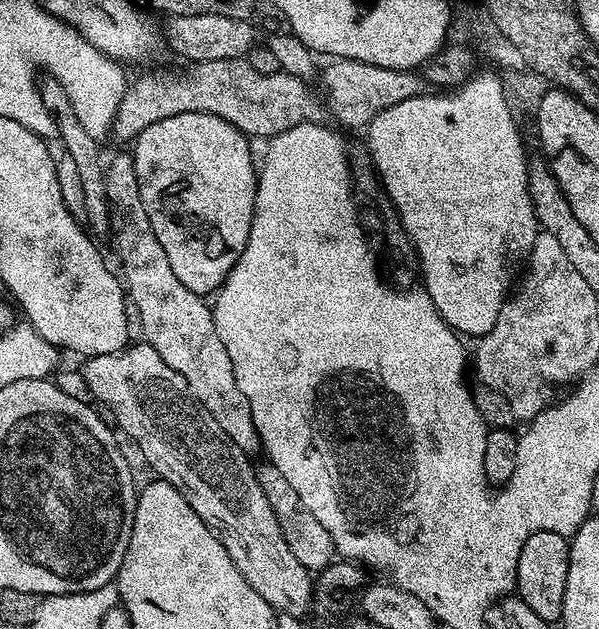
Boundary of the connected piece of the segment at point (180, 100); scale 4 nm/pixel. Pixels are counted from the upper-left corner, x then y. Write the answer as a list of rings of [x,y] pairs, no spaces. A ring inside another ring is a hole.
[[[245,58],[226,61],[206,61],[185,66],[185,71],[176,71],[173,75],[140,75],[127,84],[122,101],[118,105],[116,120],[112,123],[111,134],[120,139],[135,140],[154,121],[166,121],[178,113],[210,113],[230,121],[236,128],[249,137],[257,135],[261,141],[267,141],[273,135],[282,133],[294,125],[305,121],[316,121],[320,116],[320,99],[314,92],[308,91],[305,80],[287,75],[283,69],[272,75],[258,73],[252,69]]]

